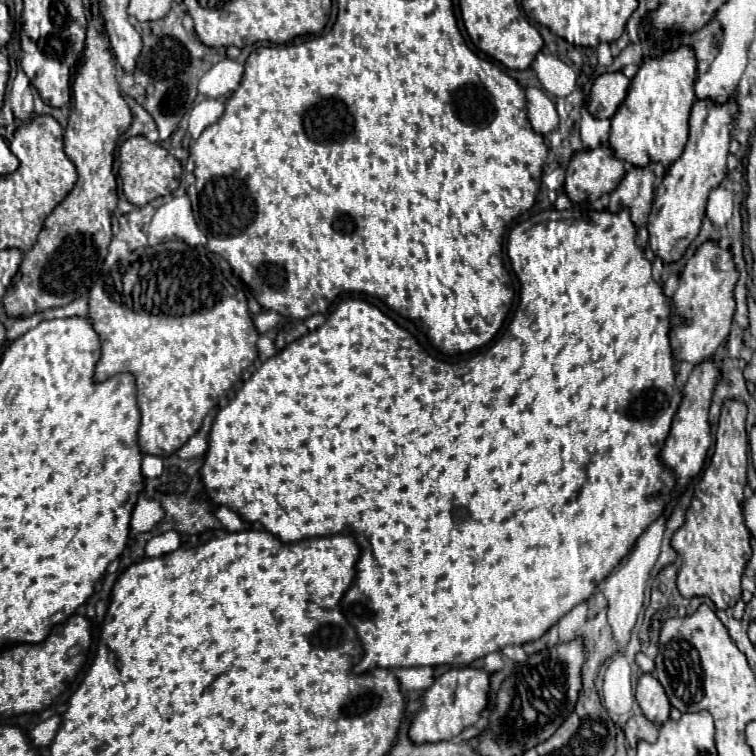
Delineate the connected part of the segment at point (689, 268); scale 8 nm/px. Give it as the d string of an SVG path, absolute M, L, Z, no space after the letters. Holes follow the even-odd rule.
M705 242L697 248L695 256L687 262L679 288L673 296L673 312L671 312L671 330L669 340L673 348L673 358L679 362L691 362L693 366L705 362L715 356L717 348L729 336L735 298L733 288L739 278L739 272L733 264L731 252L721 250L715 242ZM687 322L687 324L685 324Z

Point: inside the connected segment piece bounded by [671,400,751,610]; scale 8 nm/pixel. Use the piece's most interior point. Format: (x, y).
(713, 545)

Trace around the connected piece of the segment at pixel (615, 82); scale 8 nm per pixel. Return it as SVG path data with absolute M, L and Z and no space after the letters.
M623 72L601 74L591 88L589 112L595 118L611 118L627 96L631 80Z

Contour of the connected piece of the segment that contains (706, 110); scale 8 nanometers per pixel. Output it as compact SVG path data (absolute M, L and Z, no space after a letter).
M695 102L689 118L689 140L677 162L673 162L657 188L653 210L649 214L649 248L665 264L677 262L687 246L697 238L701 222L705 218L707 196L715 190L727 174L729 154L729 124L733 122L733 102L725 106L713 106L713 102Z

